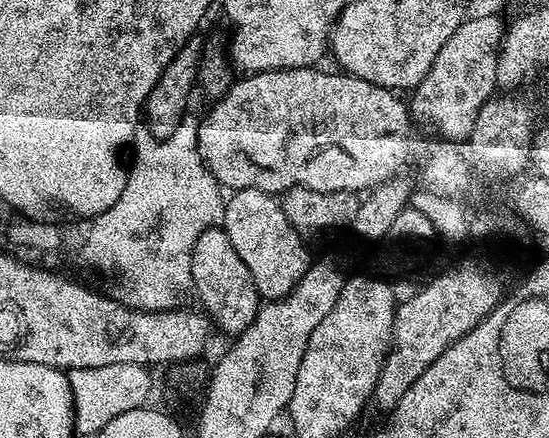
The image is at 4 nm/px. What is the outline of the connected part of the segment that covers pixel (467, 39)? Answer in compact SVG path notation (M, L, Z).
M469 16L446 41L434 67L411 94L411 112L426 124L433 125L441 138L457 143L463 142L463 137L464 140L471 138L478 111L497 92L505 32L505 22L496 17Z

